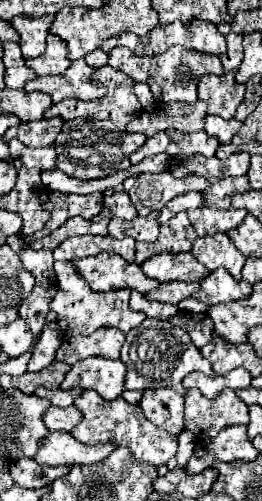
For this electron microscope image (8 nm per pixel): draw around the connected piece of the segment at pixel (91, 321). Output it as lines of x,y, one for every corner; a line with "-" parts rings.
54,261
54,271
58,277
58,293
52,299
50,309
56,313
58,325
66,335
90,335
102,327
116,327
122,333
128,333
146,319
142,311
132,311
128,307
130,289
114,289
108,293
92,291
84,281
80,281
80,273
70,261

